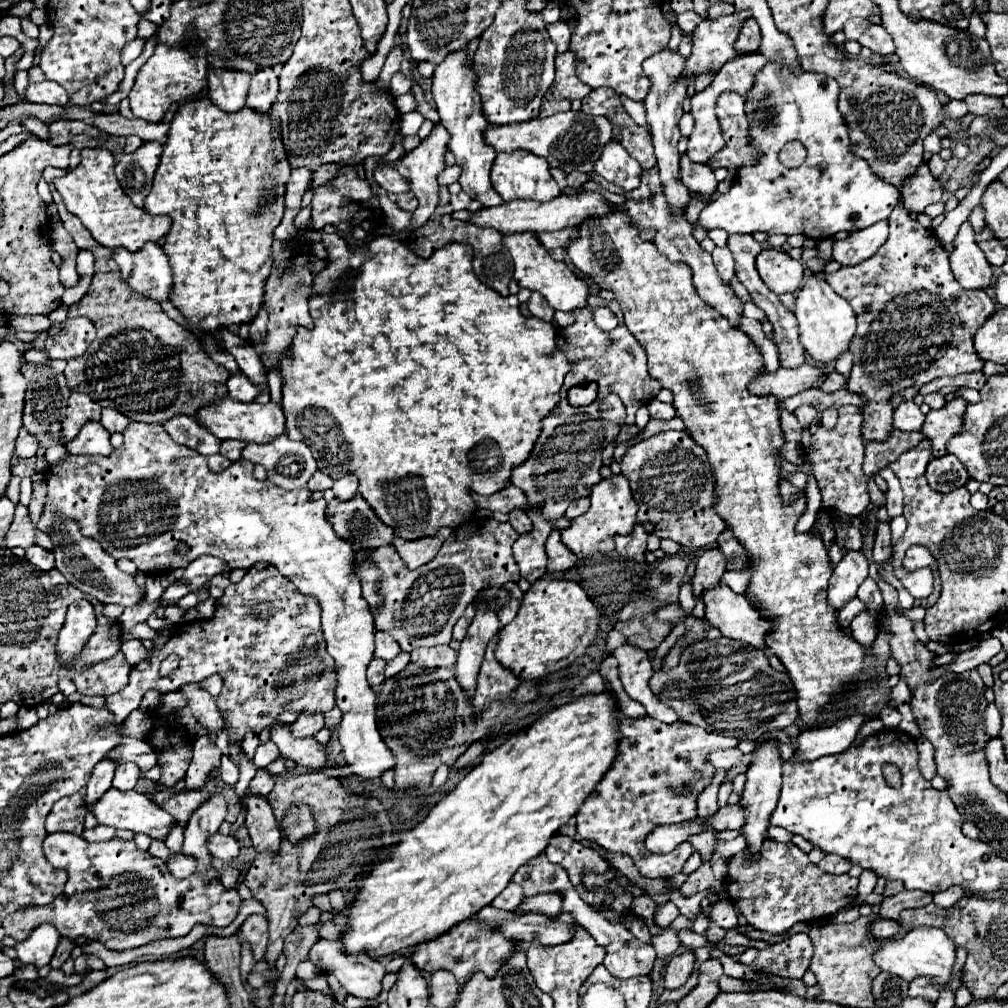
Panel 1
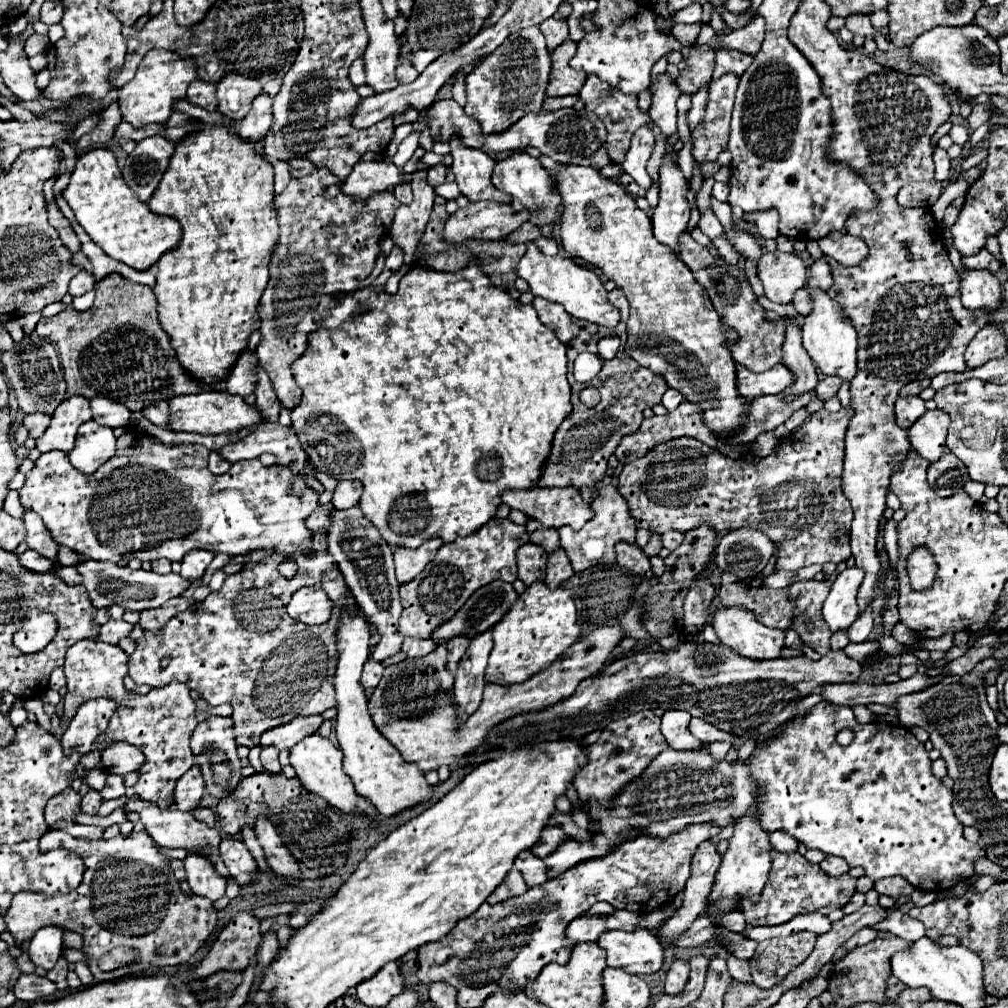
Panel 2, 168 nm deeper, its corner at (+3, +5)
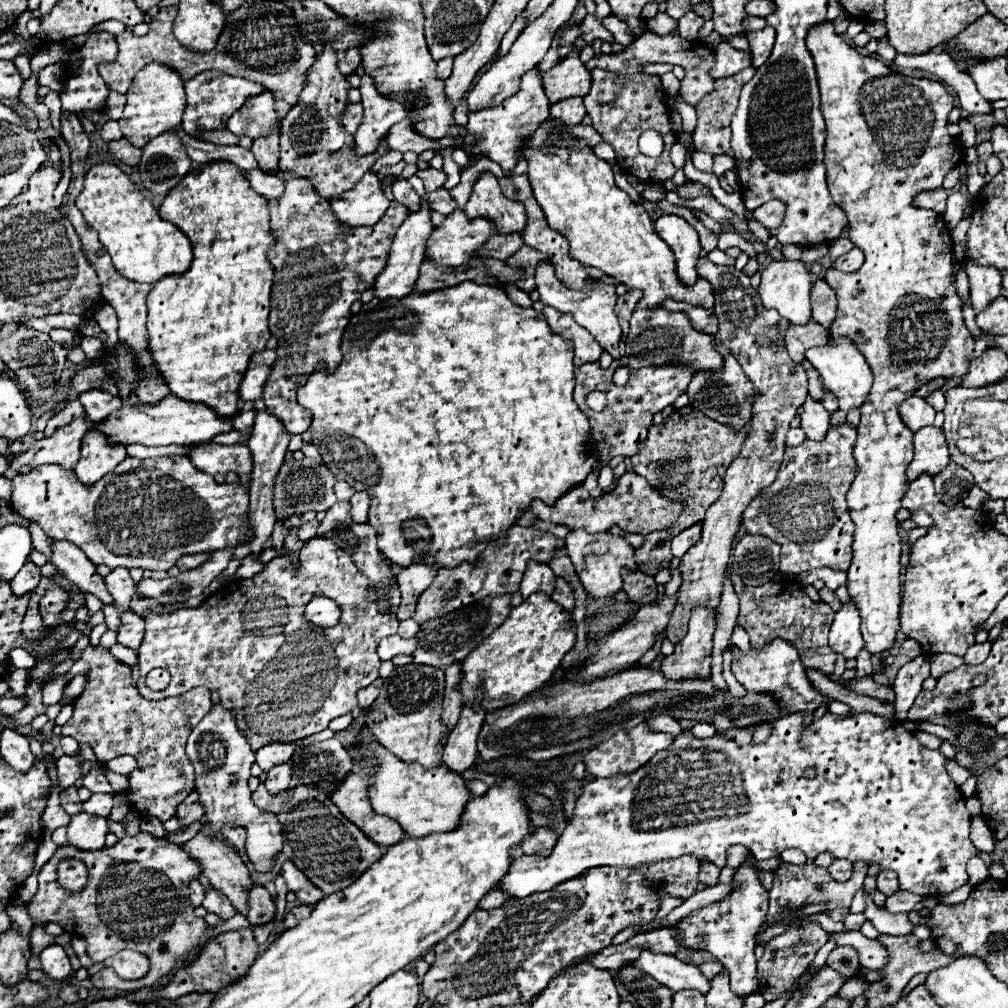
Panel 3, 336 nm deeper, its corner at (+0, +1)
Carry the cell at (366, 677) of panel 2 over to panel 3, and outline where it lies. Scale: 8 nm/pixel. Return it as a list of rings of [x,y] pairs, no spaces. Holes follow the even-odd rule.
[[[376,679],[374,683],[370,683],[368,687],[362,687],[358,691],[358,707],[362,709],[362,713],[366,713],[372,705],[372,701],[378,697],[378,691],[382,687],[382,679]]]

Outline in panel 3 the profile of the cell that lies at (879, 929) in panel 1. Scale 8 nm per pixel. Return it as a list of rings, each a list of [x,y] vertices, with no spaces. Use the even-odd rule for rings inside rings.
[[[836,947],[828,959],[826,959],[826,965],[832,967],[834,971],[842,973],[846,979],[854,977],[856,971],[860,969],[860,963],[858,963],[858,953],[852,949],[852,947]]]

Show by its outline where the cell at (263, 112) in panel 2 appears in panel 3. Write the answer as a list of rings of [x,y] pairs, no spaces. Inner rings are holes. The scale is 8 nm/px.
[[[276,129],[268,137],[254,139],[252,153],[254,153],[256,161],[258,161],[258,167],[264,173],[276,173],[278,171],[278,159],[280,159],[280,147],[278,147],[278,133],[276,133]]]

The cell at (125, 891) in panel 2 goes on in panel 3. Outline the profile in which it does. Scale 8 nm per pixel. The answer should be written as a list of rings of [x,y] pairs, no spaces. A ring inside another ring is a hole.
[[[138,833],[134,837],[126,835],[114,847],[104,847],[100,851],[78,851],[72,847],[60,847],[54,853],[54,857],[42,867],[42,871],[38,875],[38,893],[26,907],[28,907],[28,913],[32,915],[34,923],[54,921],[54,923],[62,925],[66,929],[66,933],[82,937],[88,945],[88,955],[96,963],[116,955],[122,949],[134,949],[134,951],[140,951],[142,955],[146,955],[150,961],[150,971],[146,973],[146,977],[134,981],[134,991],[138,991],[142,987],[156,985],[158,979],[166,977],[170,971],[180,967],[186,961],[186,957],[190,955],[190,951],[194,951],[198,945],[202,945],[206,931],[208,931],[206,921],[194,915],[194,907],[188,899],[188,895],[190,895],[188,883],[192,879],[196,879],[200,873],[202,873],[200,863],[196,859],[192,859],[188,853],[184,853],[184,849],[180,849],[178,845],[174,845],[170,841],[156,841],[156,837],[152,837],[150,833]],[[62,859],[80,859],[88,867],[88,887],[82,889],[82,909],[68,909],[66,899],[70,897],[72,891],[54,887],[56,885],[56,865]]]

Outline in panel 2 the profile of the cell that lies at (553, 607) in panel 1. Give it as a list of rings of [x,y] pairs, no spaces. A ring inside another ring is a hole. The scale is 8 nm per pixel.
[[[537,581],[529,585],[509,613],[497,625],[493,625],[493,649],[489,655],[485,681],[499,685],[523,683],[531,675],[547,669],[579,639],[579,635],[581,621],[571,589],[549,589],[543,581]]]

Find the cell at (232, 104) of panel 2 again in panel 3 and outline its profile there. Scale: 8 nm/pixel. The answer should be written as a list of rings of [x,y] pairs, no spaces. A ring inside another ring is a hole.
[[[262,93],[248,99],[248,103],[230,117],[228,129],[234,135],[246,135],[250,139],[256,139],[272,133],[278,123],[280,119],[276,115],[272,93]]]

